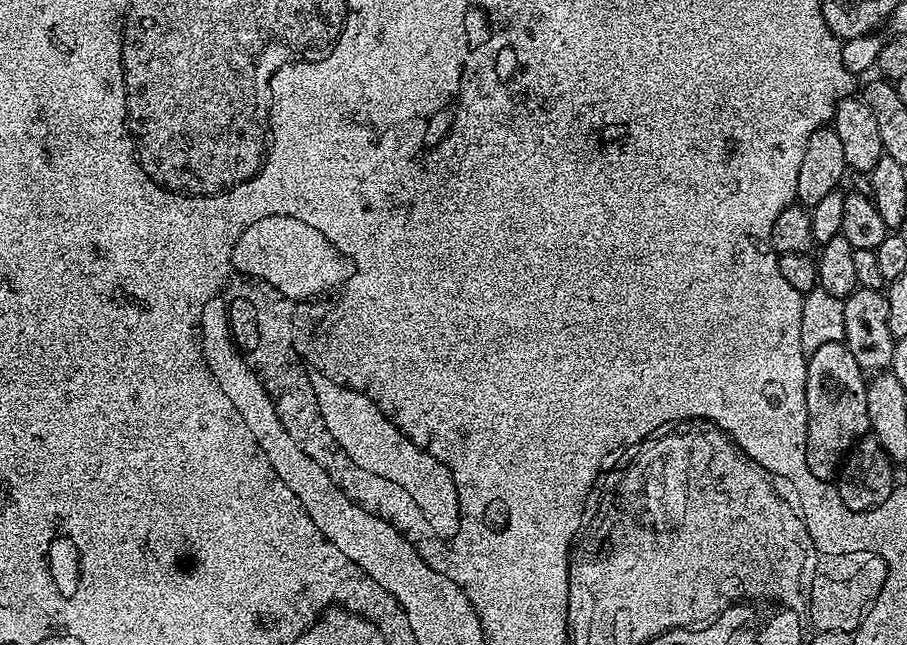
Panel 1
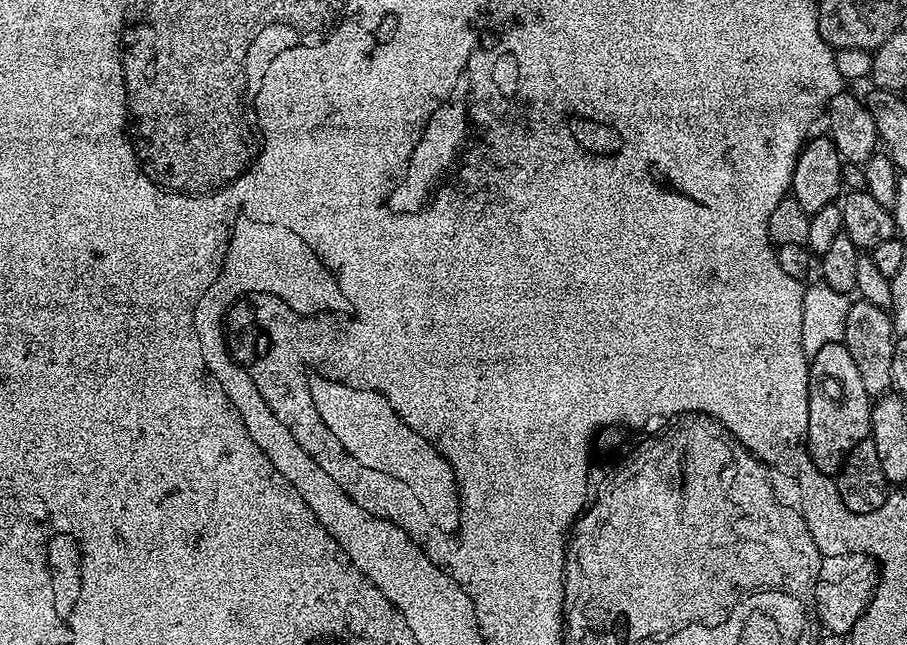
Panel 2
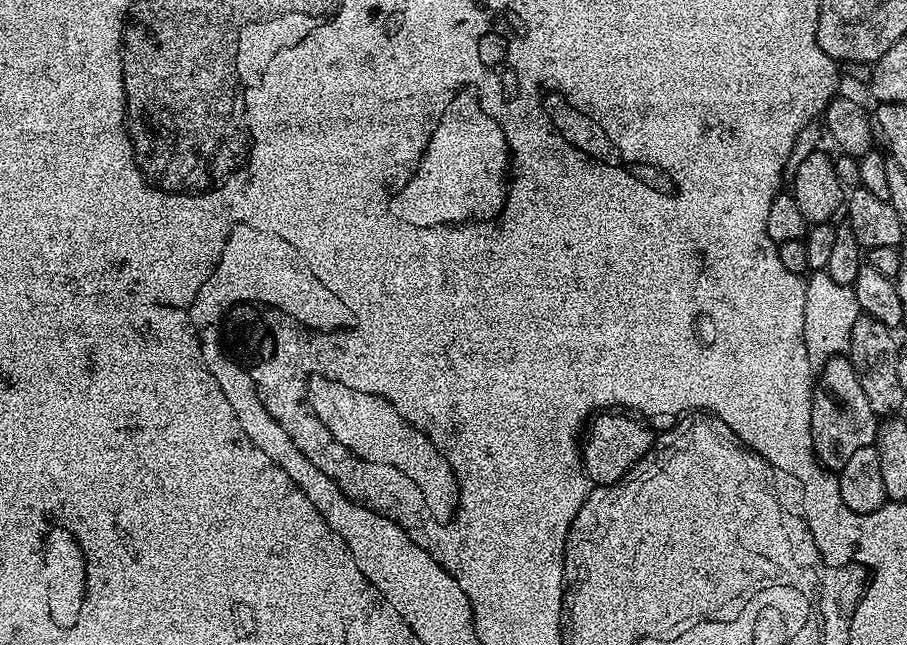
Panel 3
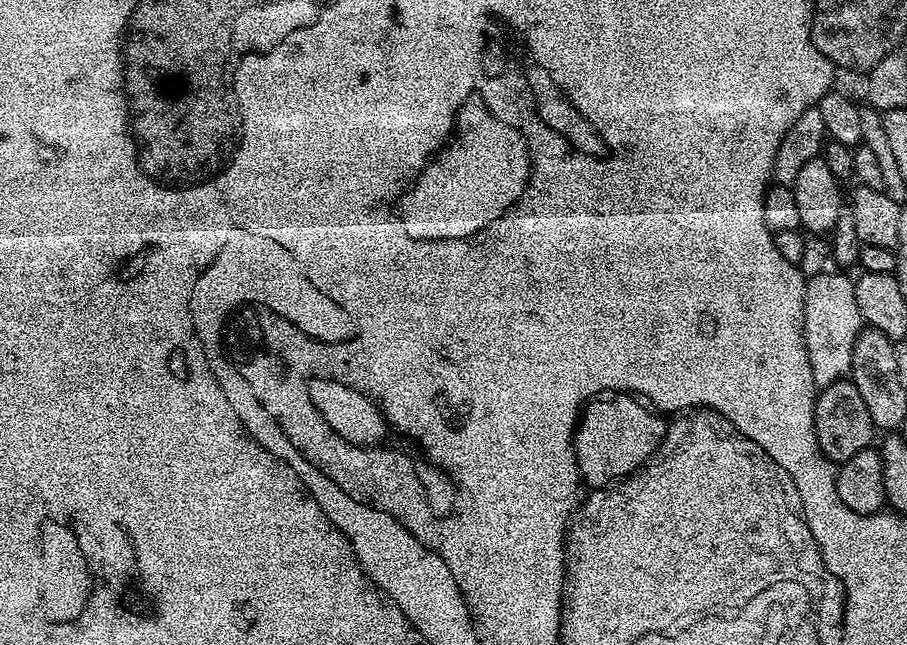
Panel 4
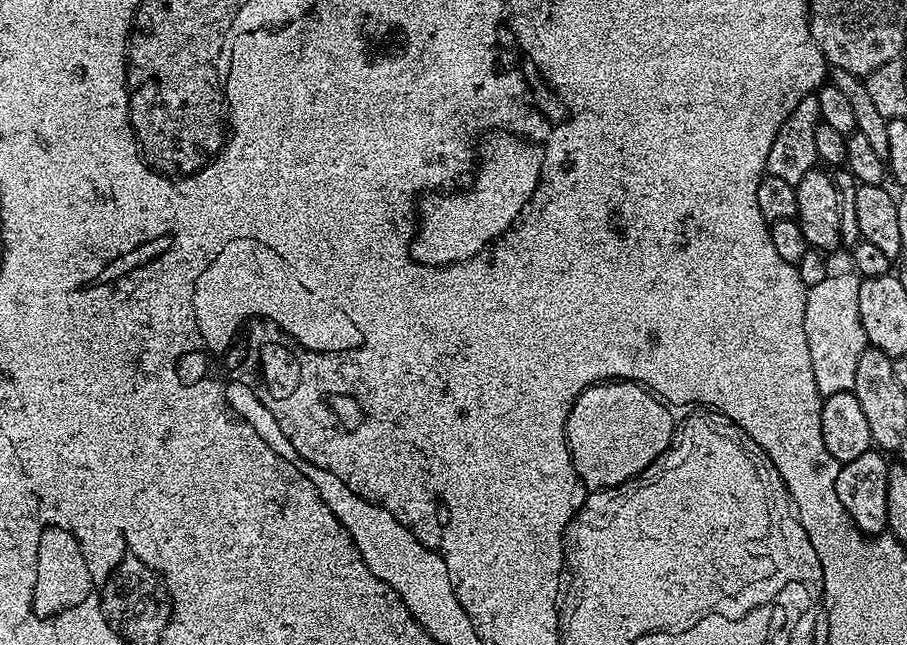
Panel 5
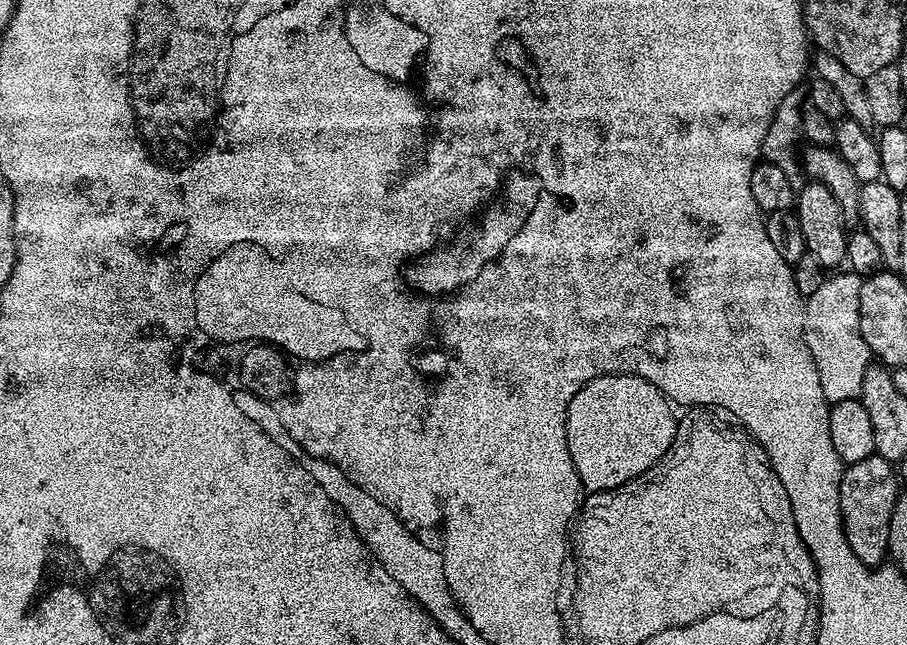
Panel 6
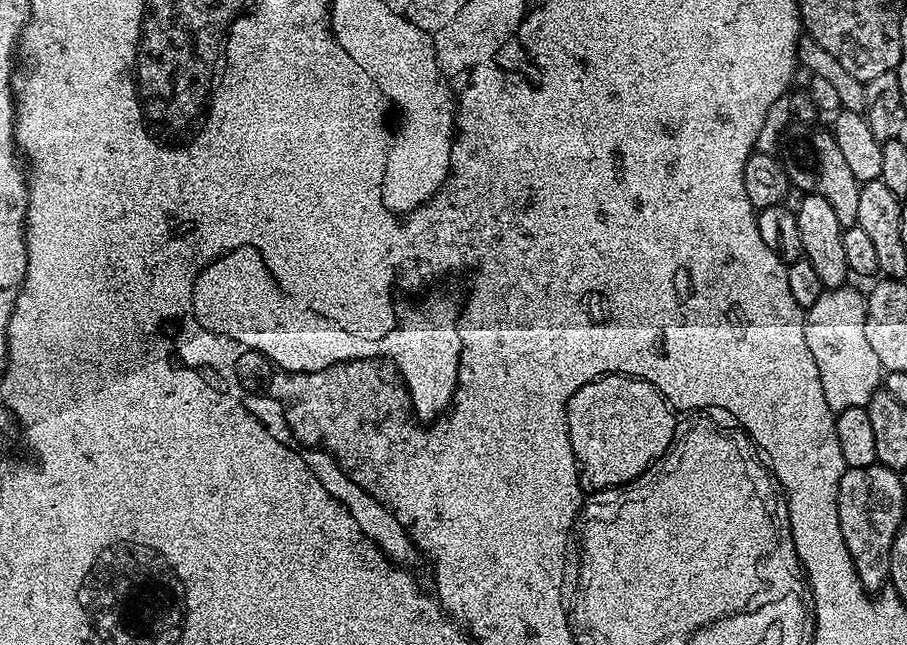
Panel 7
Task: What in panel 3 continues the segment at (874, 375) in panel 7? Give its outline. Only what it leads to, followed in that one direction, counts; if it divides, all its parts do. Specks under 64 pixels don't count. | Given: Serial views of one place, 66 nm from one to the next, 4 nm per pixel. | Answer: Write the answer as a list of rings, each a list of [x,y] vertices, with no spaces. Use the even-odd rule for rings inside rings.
[[[831,223],[814,224],[809,227],[808,234],[803,239],[809,269],[820,268],[820,272],[814,273],[815,271],[813,271],[807,277],[804,286],[806,290],[804,341],[806,342],[806,354],[810,358],[813,369],[816,370],[819,370],[830,358],[847,353],[855,320],[862,314],[852,286],[842,282],[834,282],[834,278],[830,278],[827,271],[824,271],[830,262],[835,233],[836,228]]]

